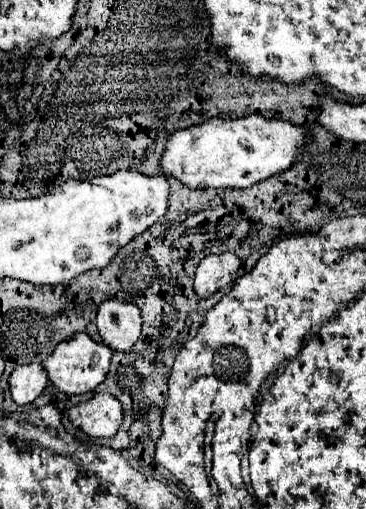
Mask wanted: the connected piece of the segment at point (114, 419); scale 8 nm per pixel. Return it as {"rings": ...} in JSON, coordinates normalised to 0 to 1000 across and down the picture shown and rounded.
{"rings":[[[268,770],[257,782],[186,806],[191,829],[240,857],[262,861],[311,857],[333,833],[333,817],[333,794],[295,770]]]}

